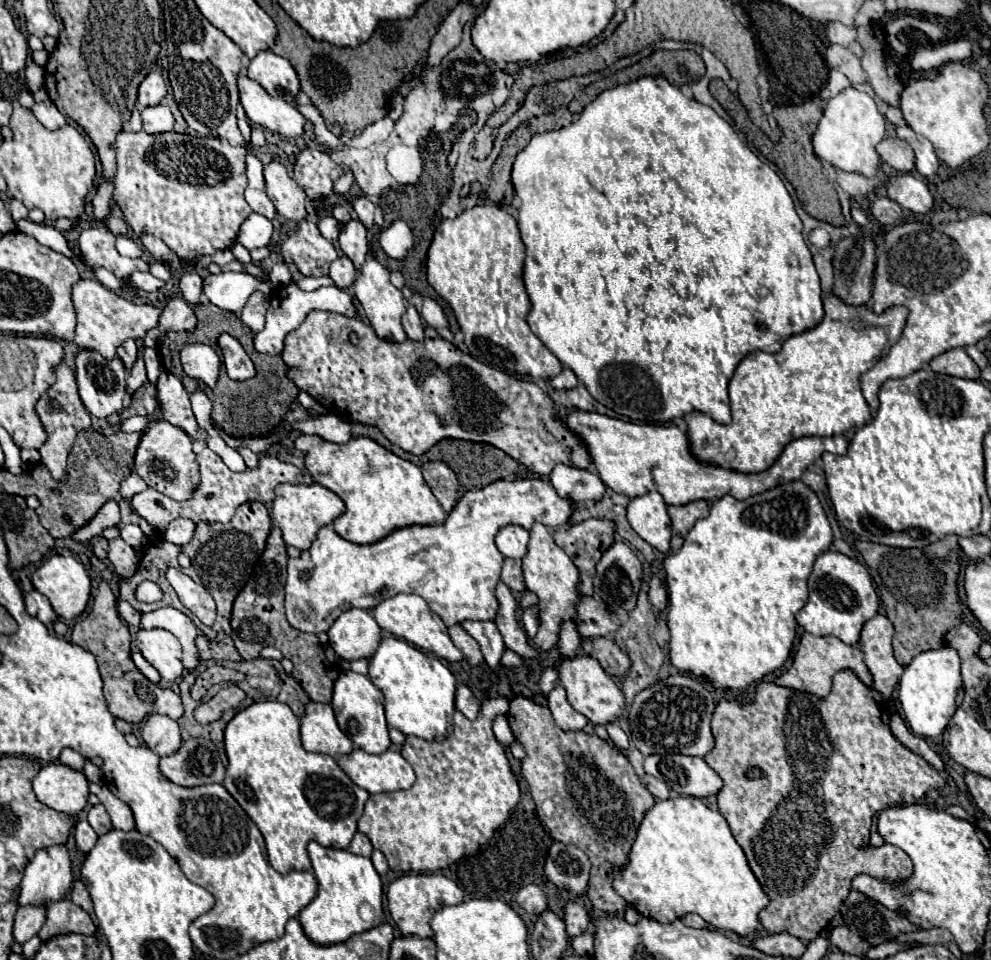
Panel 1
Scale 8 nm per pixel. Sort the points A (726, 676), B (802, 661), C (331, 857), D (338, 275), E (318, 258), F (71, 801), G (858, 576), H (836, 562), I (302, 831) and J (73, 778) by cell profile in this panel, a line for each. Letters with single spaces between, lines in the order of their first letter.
A
B
C
D
E
F J
G H
I

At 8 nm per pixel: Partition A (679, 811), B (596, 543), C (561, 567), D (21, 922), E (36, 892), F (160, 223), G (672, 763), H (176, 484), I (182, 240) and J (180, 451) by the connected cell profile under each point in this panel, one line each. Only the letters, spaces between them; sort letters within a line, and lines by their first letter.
A
B
C
D
E
F I
G
H J

